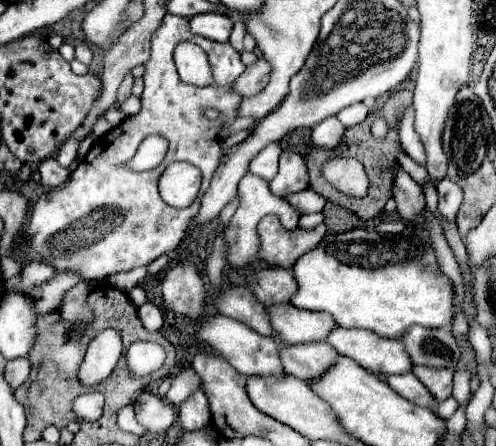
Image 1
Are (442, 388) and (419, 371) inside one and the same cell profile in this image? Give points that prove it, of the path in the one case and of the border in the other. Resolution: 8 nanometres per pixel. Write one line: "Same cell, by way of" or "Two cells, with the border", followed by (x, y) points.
Same cell, by way of (430, 380)

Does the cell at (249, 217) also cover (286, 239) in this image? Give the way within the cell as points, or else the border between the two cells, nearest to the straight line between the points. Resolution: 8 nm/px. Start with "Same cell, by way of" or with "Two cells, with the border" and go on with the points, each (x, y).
Two cells, with the border (257, 260), (259, 246), (257, 225), (263, 219), (268, 217), (277, 218), (286, 230), (295, 230), (298, 227)

